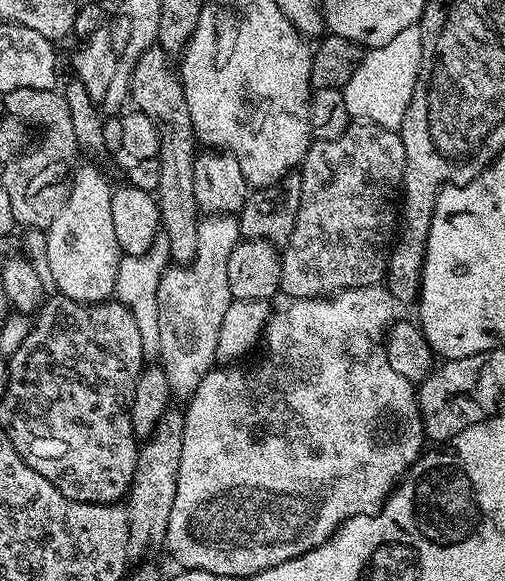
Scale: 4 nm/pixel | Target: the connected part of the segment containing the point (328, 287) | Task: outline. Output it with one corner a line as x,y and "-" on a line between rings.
353,120
346,127
338,139
329,141
313,140
308,147
308,154
304,156
298,172
302,179
302,199
298,207
298,219
294,219
294,231
290,239
282,246
280,254
280,293
288,299
303,299
305,297
326,297
353,289
354,287
370,287
381,284
388,272
388,255
392,252
394,238
398,232
398,202
402,197
404,184
404,168
406,167
406,147
402,147
402,139
399,132
387,129
381,125
375,125
372,121

